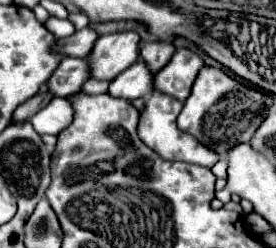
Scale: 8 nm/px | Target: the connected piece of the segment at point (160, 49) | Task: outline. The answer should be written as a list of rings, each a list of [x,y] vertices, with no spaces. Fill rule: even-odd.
[[[149,41],[141,47],[139,59],[149,67],[151,73],[157,73],[165,63],[169,63],[171,55],[175,53],[173,43],[159,43],[159,41]]]

